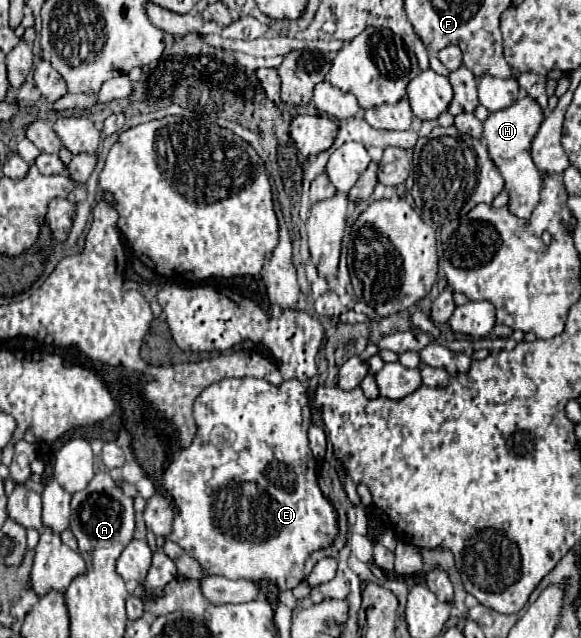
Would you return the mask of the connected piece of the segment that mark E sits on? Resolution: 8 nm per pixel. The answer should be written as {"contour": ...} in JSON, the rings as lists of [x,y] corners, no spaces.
{"contour":[[[255,377],[223,379],[201,391],[193,405],[193,417],[197,435],[191,447],[179,451],[165,469],[165,489],[173,495],[177,507],[169,539],[197,559],[207,575],[267,579],[277,583],[279,591],[297,587],[307,557],[331,545],[337,535],[337,513],[321,493],[313,471],[313,453],[307,439],[311,409],[303,383],[289,379],[277,387]]]}

